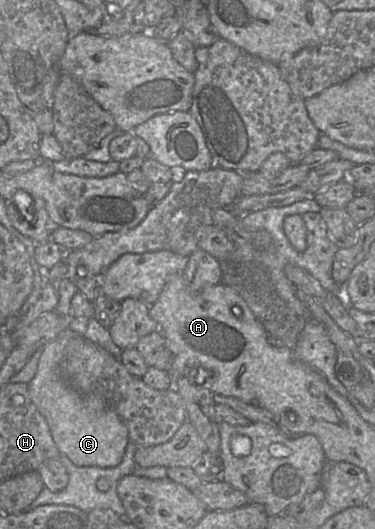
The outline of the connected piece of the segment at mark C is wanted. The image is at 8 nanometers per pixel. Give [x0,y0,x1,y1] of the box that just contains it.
[28,335,129,468]

